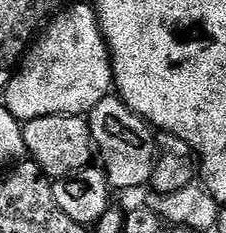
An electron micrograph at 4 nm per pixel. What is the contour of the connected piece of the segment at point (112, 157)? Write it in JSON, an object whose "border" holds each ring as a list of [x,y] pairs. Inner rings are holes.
{"border":[[[118,94],[103,98],[89,112],[91,136],[95,142],[98,166],[107,174],[107,181],[116,192],[131,191],[134,187],[146,188],[151,181],[157,158],[157,135],[147,120],[141,118]]]}

